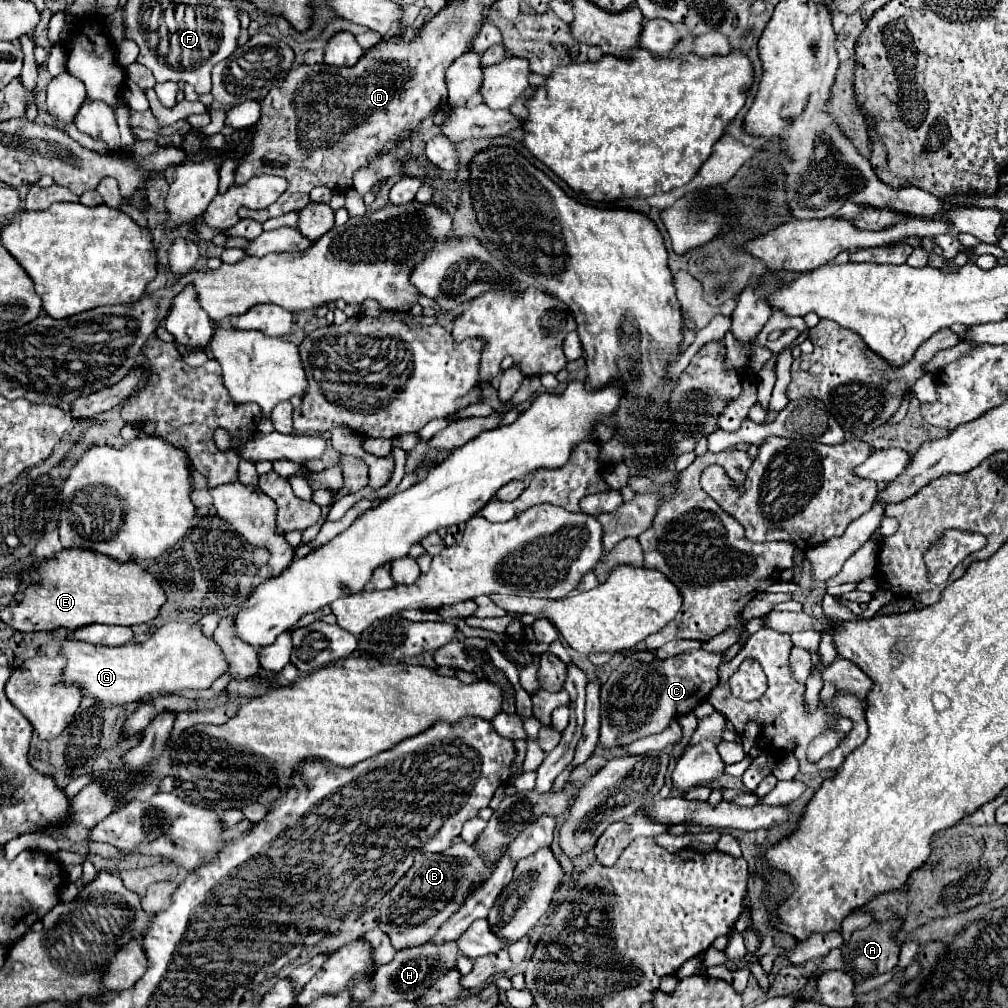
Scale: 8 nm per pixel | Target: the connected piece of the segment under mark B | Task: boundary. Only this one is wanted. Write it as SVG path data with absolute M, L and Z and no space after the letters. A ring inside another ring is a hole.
M468 842L452 844L438 854L418 854L412 868L392 888L392 904L382 912L380 928L390 936L396 950L428 942L438 932L438 926L466 902L476 880L484 882L488 872L490 862L482 854L474 854L474 844Z

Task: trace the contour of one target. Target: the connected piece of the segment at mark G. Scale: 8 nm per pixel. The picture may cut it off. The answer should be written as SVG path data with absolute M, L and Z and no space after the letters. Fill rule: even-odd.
M164 624L144 644L106 648L90 642L74 642L66 628L56 628L52 638L60 642L60 656L66 658L62 672L64 684L78 684L84 696L106 706L142 702L148 696L172 694L182 690L210 688L214 678L226 670L222 650L212 638L206 638L198 626Z

